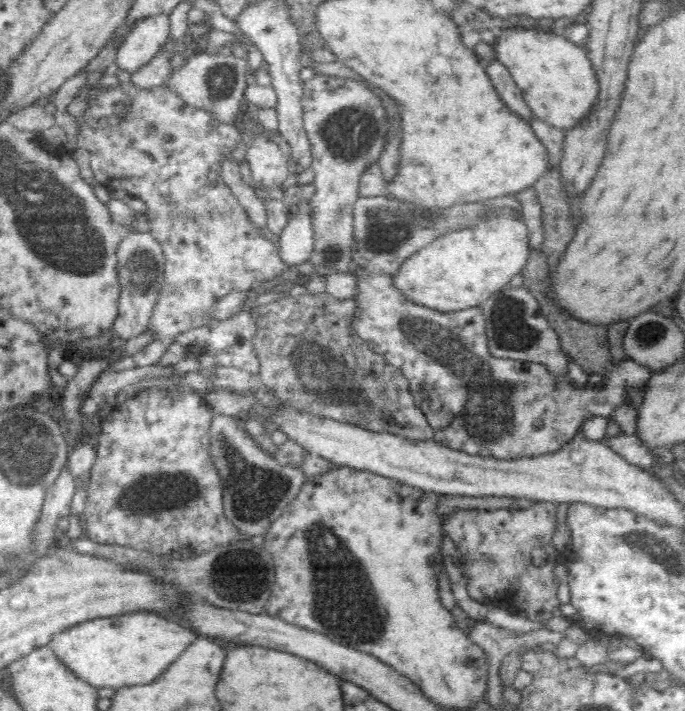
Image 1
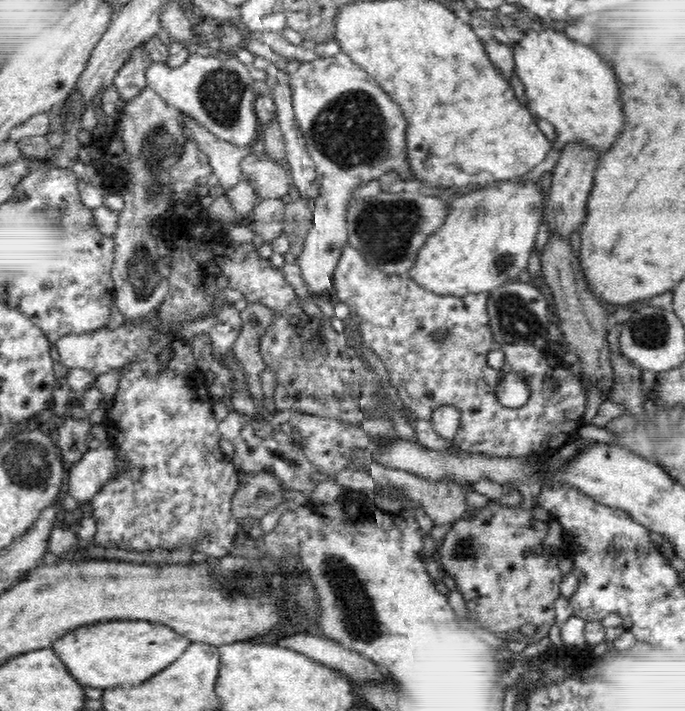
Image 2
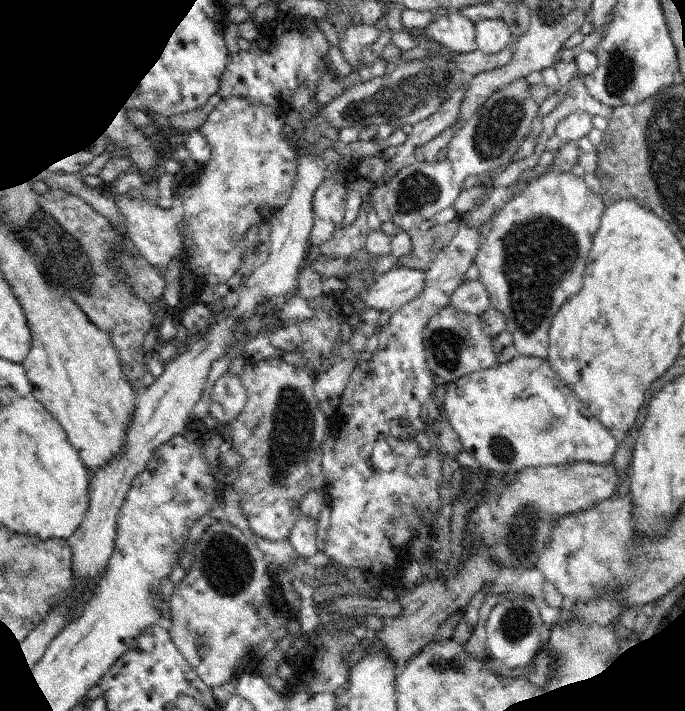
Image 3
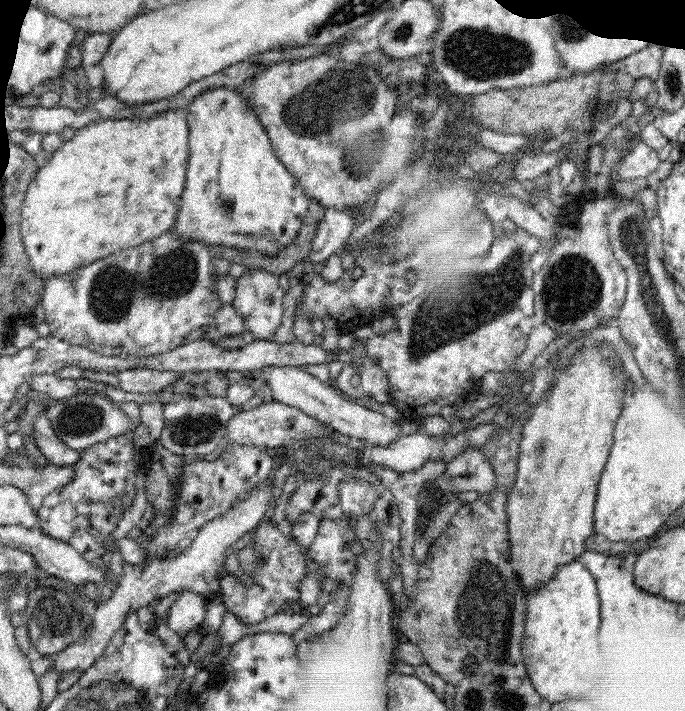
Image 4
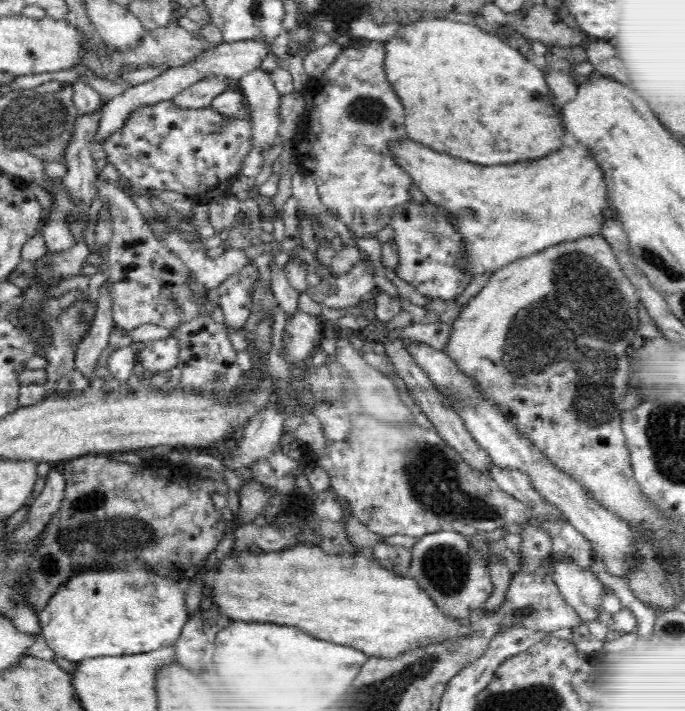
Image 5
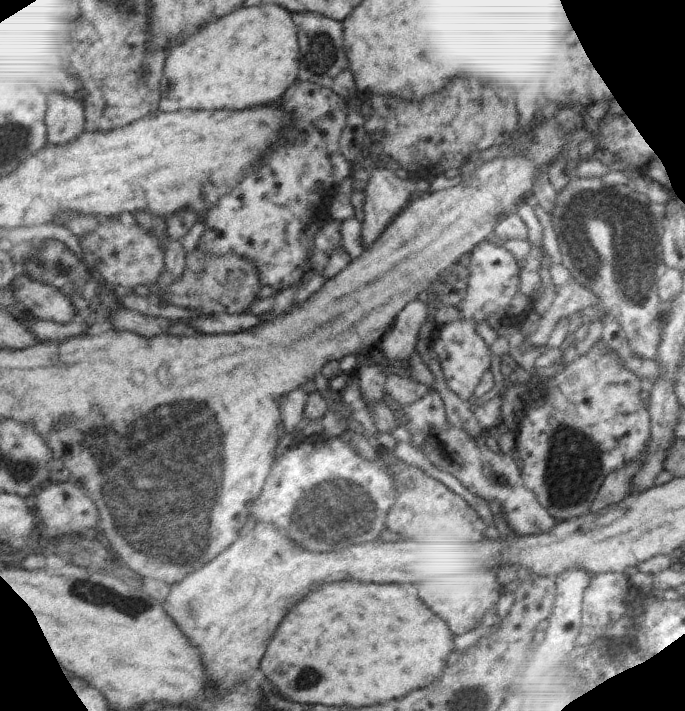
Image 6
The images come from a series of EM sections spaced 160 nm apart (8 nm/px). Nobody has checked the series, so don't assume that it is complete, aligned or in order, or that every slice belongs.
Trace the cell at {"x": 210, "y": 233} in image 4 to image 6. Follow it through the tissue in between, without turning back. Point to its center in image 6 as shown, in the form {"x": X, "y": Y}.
{"x": 227, "y": 609}

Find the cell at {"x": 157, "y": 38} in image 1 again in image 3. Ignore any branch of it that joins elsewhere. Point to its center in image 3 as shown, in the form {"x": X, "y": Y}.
{"x": 455, "y": 33}

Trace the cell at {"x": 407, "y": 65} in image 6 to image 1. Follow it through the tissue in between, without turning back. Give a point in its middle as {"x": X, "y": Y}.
{"x": 132, "y": 650}

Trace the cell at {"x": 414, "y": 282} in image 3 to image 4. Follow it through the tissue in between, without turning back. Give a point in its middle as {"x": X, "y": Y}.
{"x": 291, "y": 385}

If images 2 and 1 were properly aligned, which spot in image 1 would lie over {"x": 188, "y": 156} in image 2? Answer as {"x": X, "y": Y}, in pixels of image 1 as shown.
{"x": 186, "y": 149}

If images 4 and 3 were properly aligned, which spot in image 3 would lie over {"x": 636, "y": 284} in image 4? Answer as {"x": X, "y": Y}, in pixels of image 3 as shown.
{"x": 172, "y": 604}

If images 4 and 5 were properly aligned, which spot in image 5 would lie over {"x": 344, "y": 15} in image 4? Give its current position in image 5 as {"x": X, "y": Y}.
{"x": 677, "y": 293}

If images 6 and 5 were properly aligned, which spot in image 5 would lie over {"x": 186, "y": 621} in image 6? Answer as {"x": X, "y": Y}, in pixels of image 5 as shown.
{"x": 615, "y": 211}

